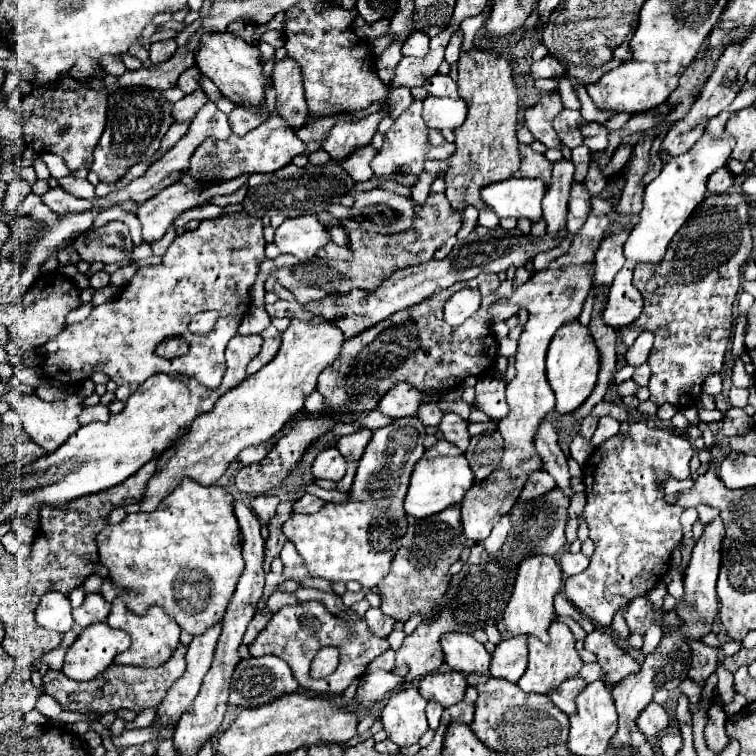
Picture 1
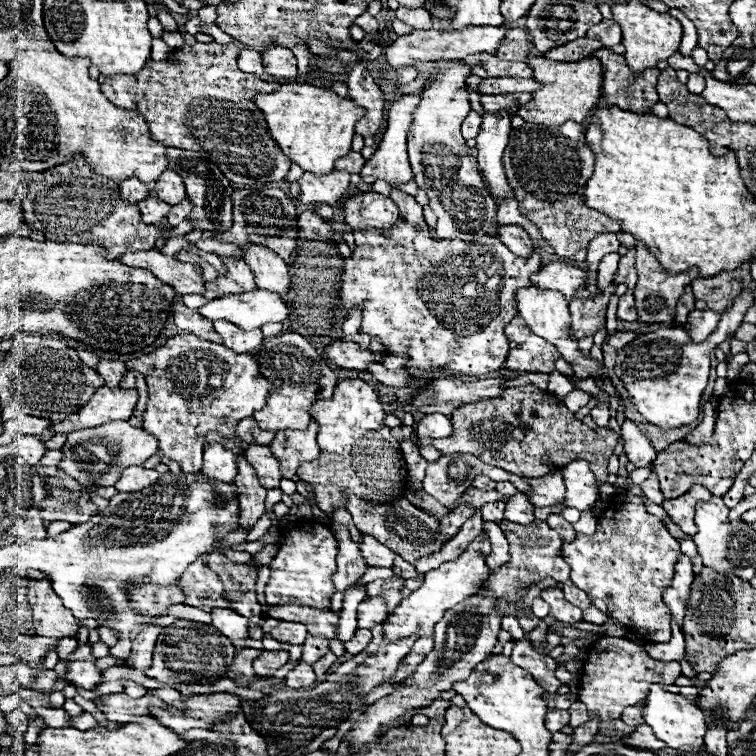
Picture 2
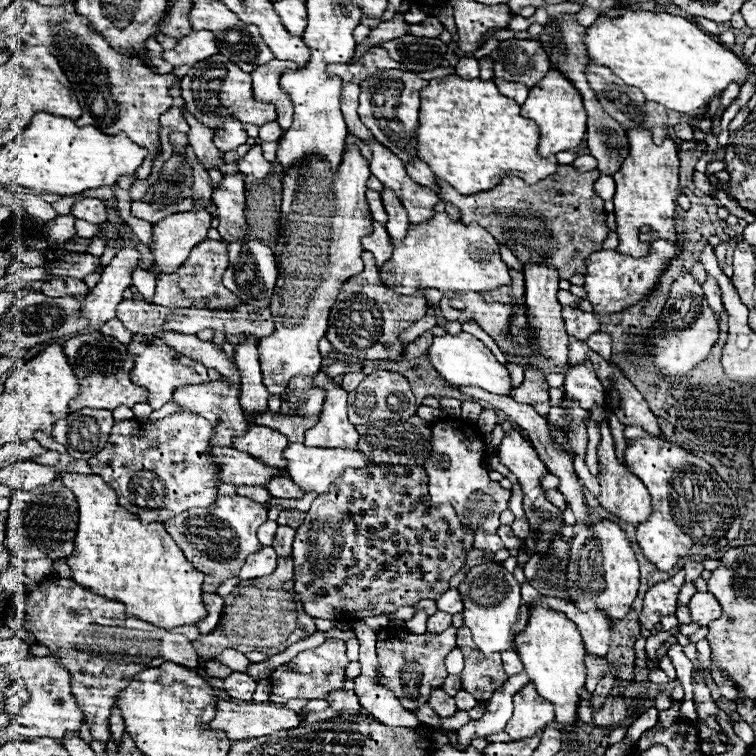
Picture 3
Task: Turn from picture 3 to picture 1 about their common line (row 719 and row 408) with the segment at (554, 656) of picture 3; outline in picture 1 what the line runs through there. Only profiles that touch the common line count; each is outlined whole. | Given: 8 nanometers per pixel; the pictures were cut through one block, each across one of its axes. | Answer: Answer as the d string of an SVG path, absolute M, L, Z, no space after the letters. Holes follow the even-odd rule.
M572 322L554 334L546 356L546 376L556 394L558 414L570 414L582 406L582 402L590 396L592 388L596 386L598 368L600 368L600 352L594 344L594 338L588 326Z

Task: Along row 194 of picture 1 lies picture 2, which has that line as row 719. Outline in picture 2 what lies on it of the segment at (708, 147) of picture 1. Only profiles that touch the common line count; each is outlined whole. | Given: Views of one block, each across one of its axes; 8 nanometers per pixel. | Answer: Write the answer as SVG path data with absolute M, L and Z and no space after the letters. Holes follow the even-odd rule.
M652 684L648 696L642 700L642 704L644 704L642 716L658 740L666 742L670 748L676 748L676 750L684 748L684 746L688 746L688 748L702 748L704 746L704 734L708 730L706 716L692 700L686 700L680 694L664 692L658 684Z

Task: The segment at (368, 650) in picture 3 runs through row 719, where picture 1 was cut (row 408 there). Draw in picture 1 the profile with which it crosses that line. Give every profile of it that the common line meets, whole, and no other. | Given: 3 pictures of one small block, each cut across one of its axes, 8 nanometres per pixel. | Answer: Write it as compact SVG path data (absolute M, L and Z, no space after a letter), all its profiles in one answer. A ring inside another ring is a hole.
M398 382L396 386L392 386L392 390L388 390L380 398L376 410L380 410L388 418L412 416L412 414L416 414L420 400L422 400L422 392L420 390L416 390L408 382Z

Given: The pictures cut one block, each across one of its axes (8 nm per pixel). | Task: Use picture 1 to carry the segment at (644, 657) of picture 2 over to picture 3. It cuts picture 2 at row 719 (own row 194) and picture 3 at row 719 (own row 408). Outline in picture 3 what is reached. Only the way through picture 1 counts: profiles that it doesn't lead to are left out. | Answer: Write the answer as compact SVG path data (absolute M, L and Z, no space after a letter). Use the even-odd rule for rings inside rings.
M526 684L520 692L514 696L514 716L506 724L506 734L512 740L528 738L540 732L544 726L548 726L554 720L554 706L552 702L544 700L534 684Z

